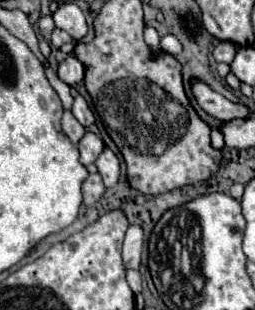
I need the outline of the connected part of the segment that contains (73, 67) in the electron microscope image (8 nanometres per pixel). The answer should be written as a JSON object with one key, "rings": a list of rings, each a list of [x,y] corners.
{"rings":[[[69,54],[61,64],[59,64],[59,70],[57,70],[59,78],[69,84],[69,86],[75,86],[77,82],[81,82],[85,78],[85,66],[77,60],[75,54]]]}

